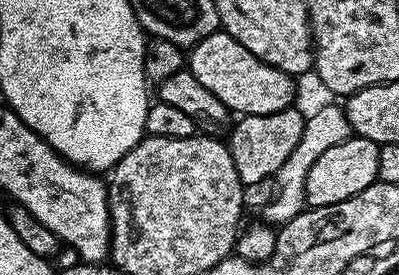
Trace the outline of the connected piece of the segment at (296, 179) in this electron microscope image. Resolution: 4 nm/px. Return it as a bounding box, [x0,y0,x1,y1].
[261,102,352,226]

